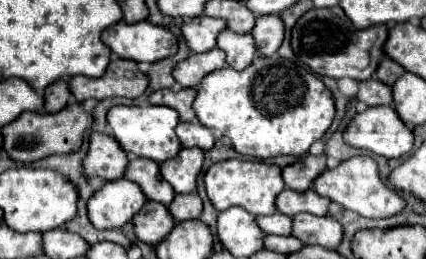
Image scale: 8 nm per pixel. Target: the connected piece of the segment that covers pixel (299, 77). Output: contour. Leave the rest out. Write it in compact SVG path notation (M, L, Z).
M257 57L243 71L225 67L207 75L199 85L193 109L199 123L229 137L237 153L265 161L277 155L303 157L331 127L335 97L307 65Z

